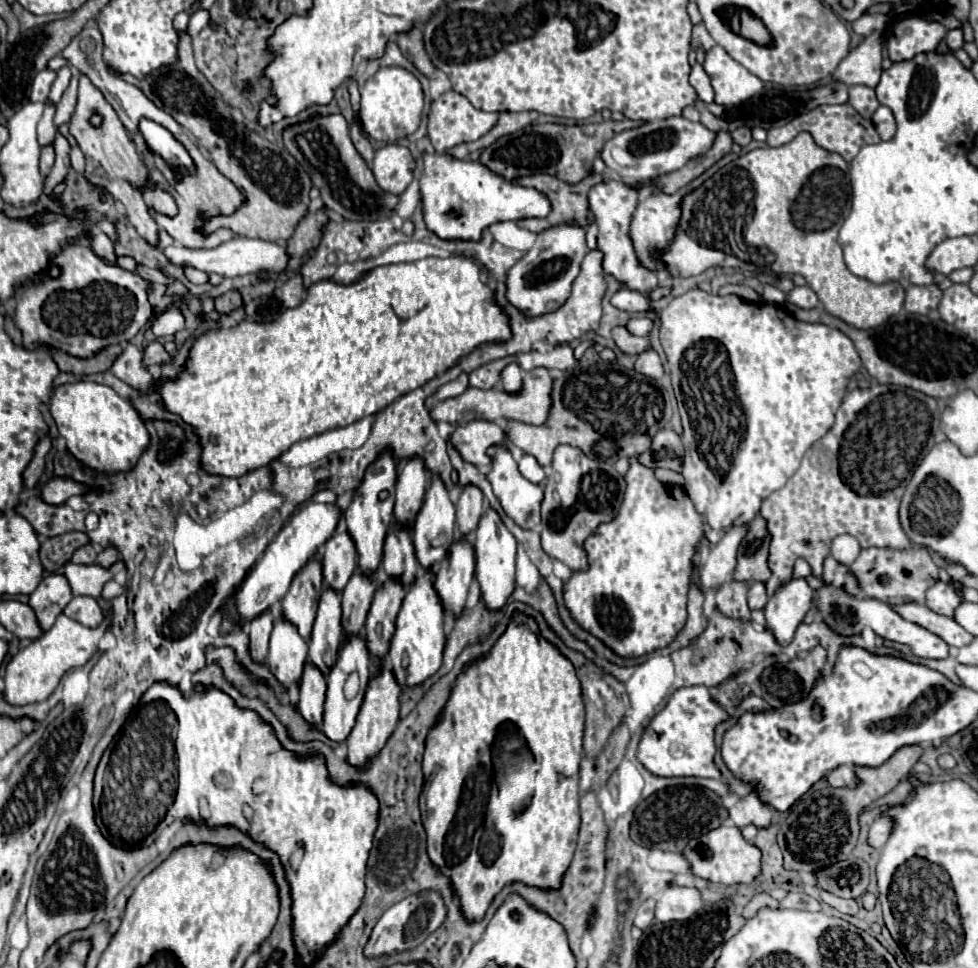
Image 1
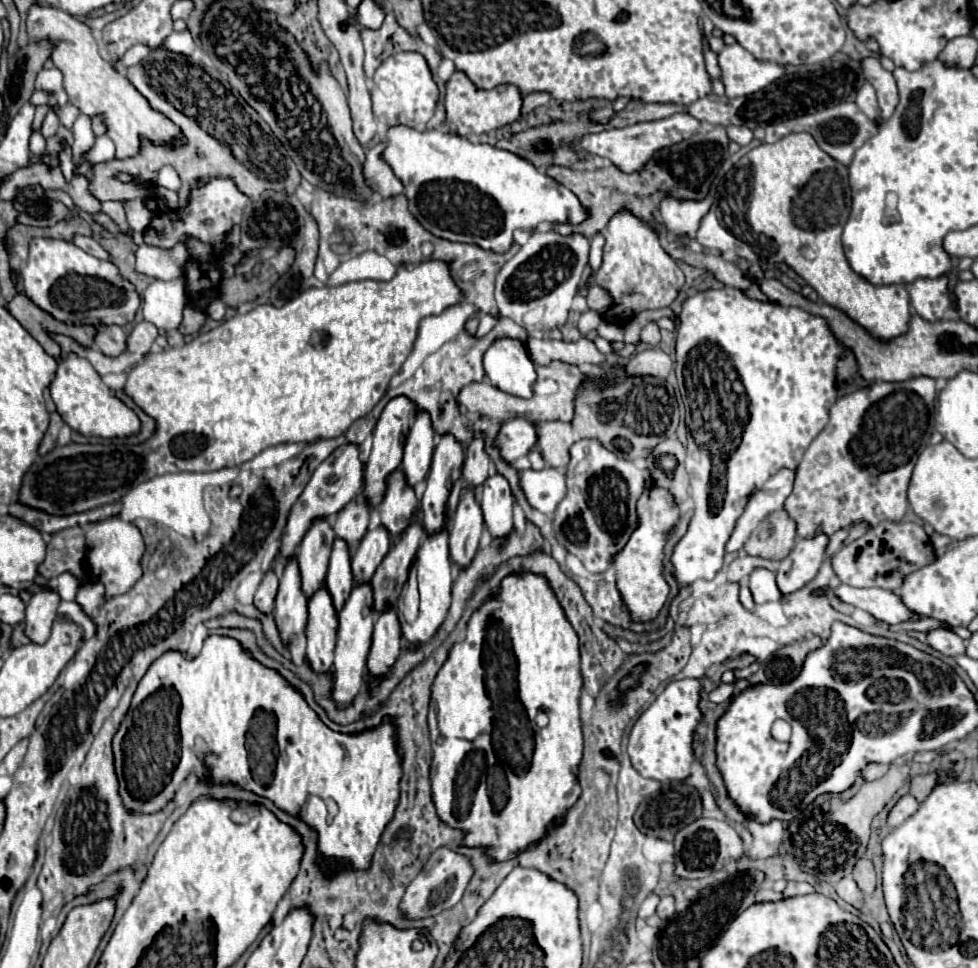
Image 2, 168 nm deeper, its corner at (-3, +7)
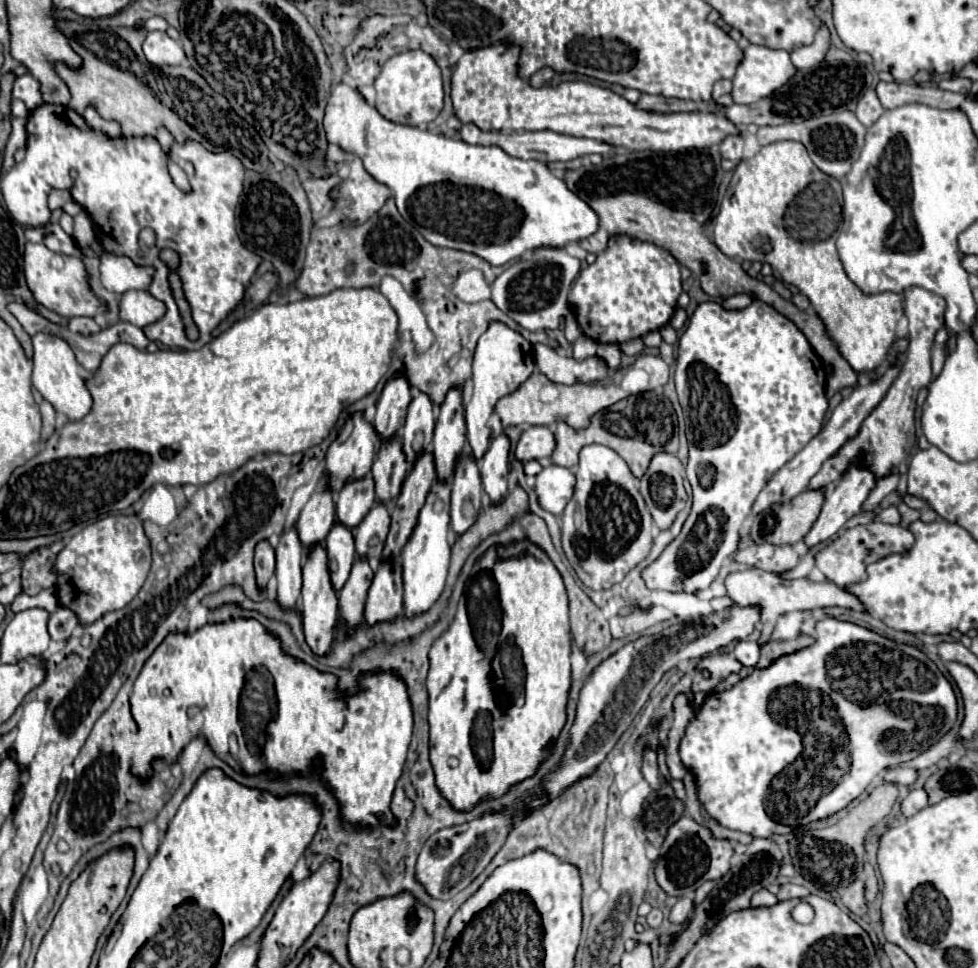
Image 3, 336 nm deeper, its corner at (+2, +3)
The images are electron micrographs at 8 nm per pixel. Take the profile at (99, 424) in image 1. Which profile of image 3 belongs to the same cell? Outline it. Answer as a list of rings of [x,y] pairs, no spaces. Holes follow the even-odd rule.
[[[35,334],[33,336],[33,386],[41,392],[41,396],[53,404],[53,408],[67,416],[71,422],[83,420],[93,406],[93,398],[85,386],[85,380],[79,378],[79,362],[69,348],[69,344],[51,334]]]

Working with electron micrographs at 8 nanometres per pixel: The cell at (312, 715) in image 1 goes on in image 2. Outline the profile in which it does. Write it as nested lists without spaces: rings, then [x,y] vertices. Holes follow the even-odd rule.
[[[322,584],[308,598],[308,650],[306,658],[310,660],[316,672],[328,672],[334,662],[334,644],[336,644],[338,616],[330,598],[330,592]]]

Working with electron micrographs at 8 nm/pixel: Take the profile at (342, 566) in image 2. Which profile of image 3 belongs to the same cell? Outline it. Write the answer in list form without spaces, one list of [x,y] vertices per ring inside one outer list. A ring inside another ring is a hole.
[[[335,524],[325,540],[325,550],[329,558],[329,576],[331,576],[333,588],[339,592],[347,582],[351,566],[355,562],[353,532],[341,524]]]

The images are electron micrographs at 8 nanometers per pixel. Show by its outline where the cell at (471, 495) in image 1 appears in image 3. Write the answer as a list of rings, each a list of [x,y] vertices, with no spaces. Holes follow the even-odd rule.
[[[493,322],[489,330],[479,338],[475,358],[473,358],[473,398],[465,410],[467,420],[467,442],[475,460],[481,460],[489,448],[491,432],[485,426],[493,414],[493,406],[499,398],[517,390],[533,372],[533,346],[519,332],[507,328],[501,322]]]

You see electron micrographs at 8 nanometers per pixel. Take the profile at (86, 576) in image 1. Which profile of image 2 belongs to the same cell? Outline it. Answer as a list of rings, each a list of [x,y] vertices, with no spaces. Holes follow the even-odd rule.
[[[68,572],[60,574],[54,580],[54,584],[56,584],[56,590],[58,590],[58,594],[60,594],[62,600],[74,600],[76,598],[76,592],[80,588],[80,582],[72,574],[68,574]]]

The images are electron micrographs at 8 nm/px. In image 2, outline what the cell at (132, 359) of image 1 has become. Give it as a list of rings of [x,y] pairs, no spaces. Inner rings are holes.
[[[98,326],[94,346],[108,356],[118,356],[126,350],[126,330],[120,326]]]

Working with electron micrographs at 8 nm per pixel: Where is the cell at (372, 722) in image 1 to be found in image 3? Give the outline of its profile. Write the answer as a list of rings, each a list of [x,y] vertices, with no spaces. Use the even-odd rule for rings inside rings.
[[[381,562],[365,602],[365,624],[393,622],[403,614],[403,584],[399,562]]]

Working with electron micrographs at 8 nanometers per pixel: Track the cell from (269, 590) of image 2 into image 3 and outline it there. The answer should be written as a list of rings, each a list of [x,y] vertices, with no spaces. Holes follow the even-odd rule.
[[[259,542],[255,550],[255,574],[257,574],[257,588],[263,590],[269,578],[275,574],[275,550],[269,542]]]

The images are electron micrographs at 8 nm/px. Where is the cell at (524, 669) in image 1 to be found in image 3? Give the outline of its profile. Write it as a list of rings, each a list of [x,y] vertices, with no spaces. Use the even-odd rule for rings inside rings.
[[[515,542],[511,546],[495,546],[489,548],[473,566],[471,578],[465,586],[465,594],[459,600],[459,608],[457,608],[457,616],[453,620],[453,624],[441,634],[439,640],[435,640],[431,652],[429,652],[429,676],[426,679],[426,688],[429,692],[429,748],[431,748],[431,764],[435,770],[435,784],[439,794],[459,812],[471,812],[479,802],[483,800],[495,800],[501,798],[503,794],[507,794],[507,790],[531,776],[537,774],[539,766],[545,762],[547,756],[547,748],[549,744],[553,744],[565,722],[567,722],[567,696],[569,696],[569,686],[571,686],[571,664],[569,664],[569,656],[571,656],[571,632],[569,632],[569,616],[567,616],[567,594],[565,594],[565,586],[561,582],[561,576],[557,572],[557,568],[551,564],[551,560],[547,558],[547,554],[541,554],[541,550],[537,550],[537,546],[533,546],[531,542]],[[499,656],[499,664],[501,664],[501,676],[497,676],[495,668],[493,668],[493,660]]]

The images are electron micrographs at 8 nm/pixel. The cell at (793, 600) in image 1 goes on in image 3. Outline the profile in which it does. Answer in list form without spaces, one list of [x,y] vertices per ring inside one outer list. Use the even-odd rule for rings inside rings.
[[[851,466],[847,474],[841,478],[841,482],[837,482],[827,492],[817,522],[803,538],[805,546],[815,548],[821,542],[833,538],[849,518],[859,514],[861,504],[865,502],[865,498],[873,488],[875,488],[875,476],[865,468]]]

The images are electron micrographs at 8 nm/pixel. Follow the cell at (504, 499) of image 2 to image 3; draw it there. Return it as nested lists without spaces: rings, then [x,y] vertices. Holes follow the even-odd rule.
[[[501,434],[491,440],[487,454],[479,462],[483,488],[491,498],[493,506],[499,506],[507,494],[507,474],[509,474],[507,458],[509,458],[509,440],[507,436]]]

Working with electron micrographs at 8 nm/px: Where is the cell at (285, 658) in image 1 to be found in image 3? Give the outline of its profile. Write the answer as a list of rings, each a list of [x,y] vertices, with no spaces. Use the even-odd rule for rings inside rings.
[[[295,528],[285,532],[275,548],[277,554],[277,602],[281,608],[293,610],[301,596],[301,566],[303,566],[303,544]]]

